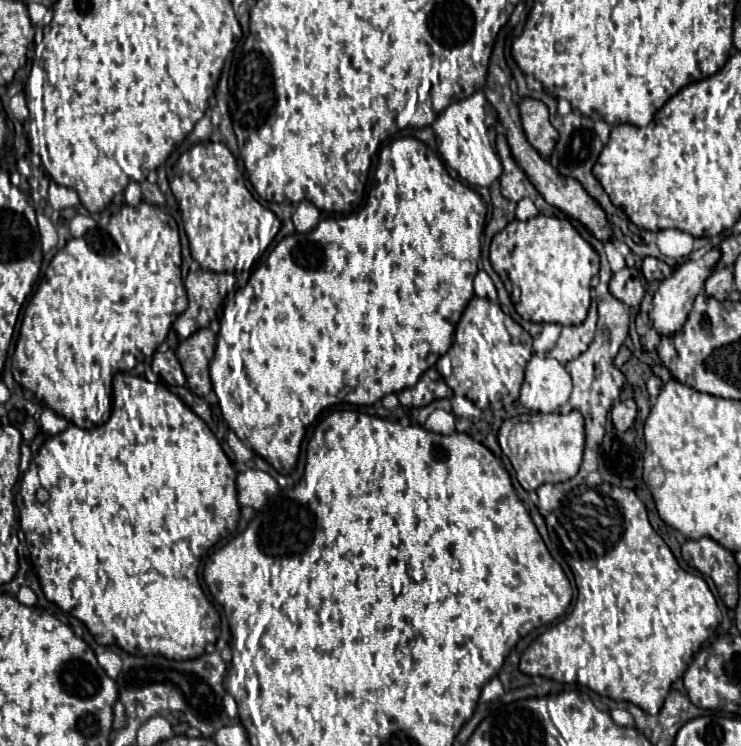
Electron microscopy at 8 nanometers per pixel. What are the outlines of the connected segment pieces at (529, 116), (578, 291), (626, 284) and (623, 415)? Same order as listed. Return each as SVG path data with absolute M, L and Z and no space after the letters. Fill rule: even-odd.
M524 98L518 104L518 108L520 108L522 126L524 126L528 142L544 158L548 158L554 152L554 146L558 142L558 130L550 124L546 104L540 102L540 100L534 100L534 98Z
M538 214L536 218L530 218L528 222L514 220L504 230L500 230L492 238L490 246L490 262L493 268L504 270L512 284L518 282L522 296L516 304L516 312L524 320L532 322L556 322L562 326L580 324L584 322L590 306L590 280L598 274L598 254L596 250L580 236L580 232L570 224L568 218L556 218L556 216L544 216Z
M626 266L620 272L614 272L610 280L610 294L628 306L638 306L646 294L638 270Z
M626 398L626 400L620 400L614 404L612 422L614 422L616 430L620 430L620 432L628 430L634 424L634 418L636 418L636 402L632 398Z

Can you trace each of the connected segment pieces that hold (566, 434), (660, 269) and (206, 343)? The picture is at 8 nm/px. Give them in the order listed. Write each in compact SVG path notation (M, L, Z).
M578 410L568 414L530 412L504 420L498 432L502 452L510 458L516 478L524 490L536 490L540 484L558 484L574 478L582 464L584 452L584 418Z
M648 256L642 262L642 274L644 274L646 280L658 280L658 282L662 282L664 278L668 278L672 274L672 268L668 264L664 264L662 260Z
M210 328L194 332L190 338L182 340L176 349L176 356L186 374L186 384L196 396L206 396L212 390L208 364L214 356L216 334Z

